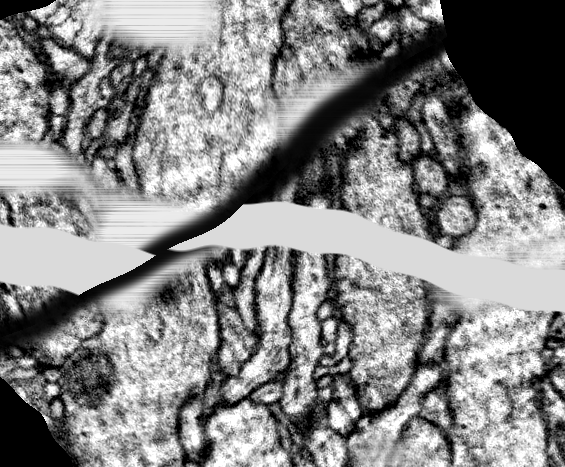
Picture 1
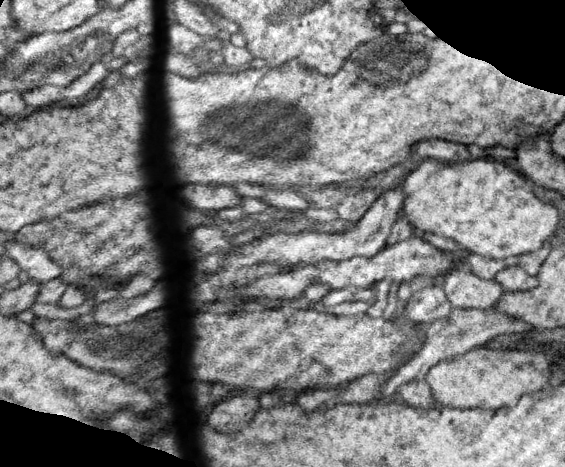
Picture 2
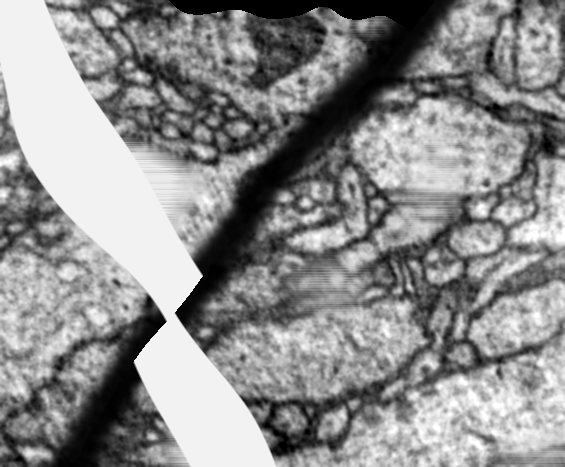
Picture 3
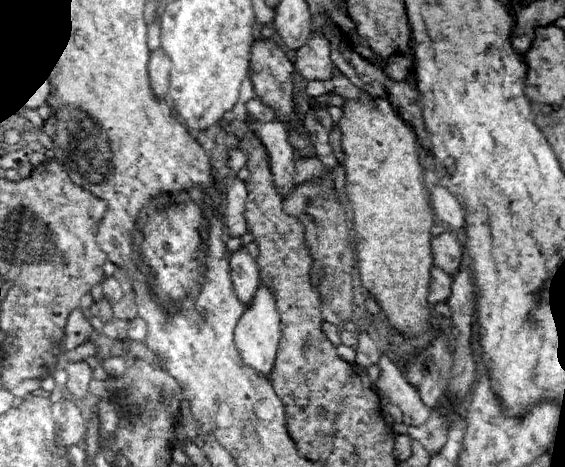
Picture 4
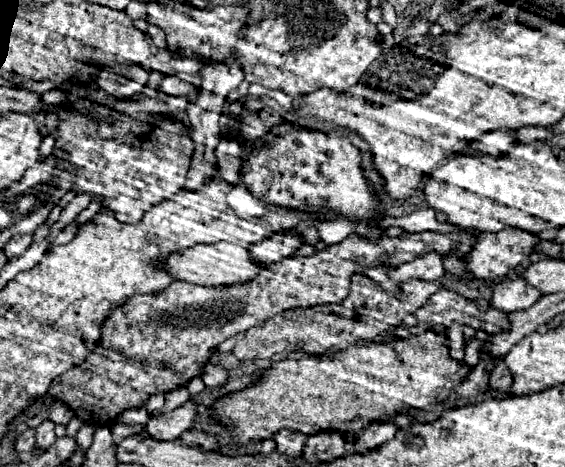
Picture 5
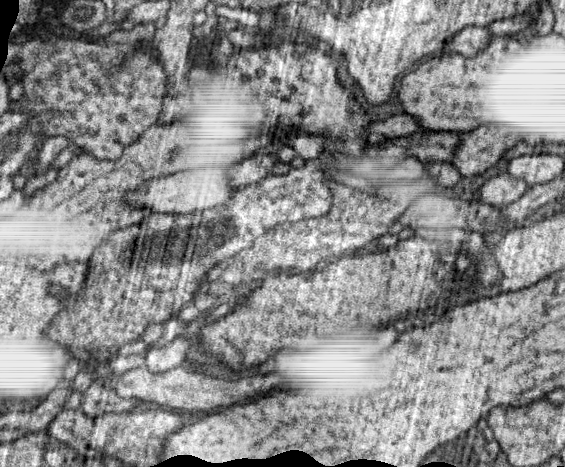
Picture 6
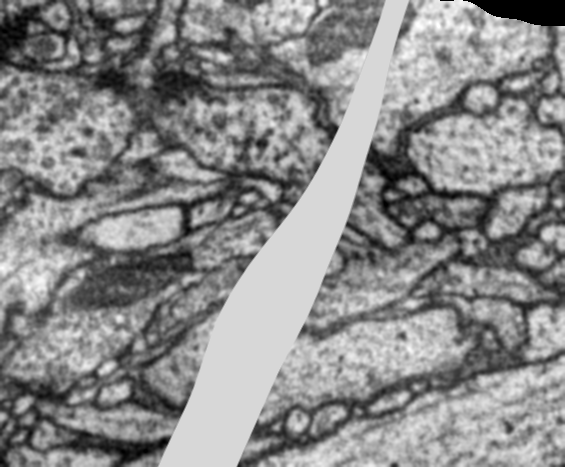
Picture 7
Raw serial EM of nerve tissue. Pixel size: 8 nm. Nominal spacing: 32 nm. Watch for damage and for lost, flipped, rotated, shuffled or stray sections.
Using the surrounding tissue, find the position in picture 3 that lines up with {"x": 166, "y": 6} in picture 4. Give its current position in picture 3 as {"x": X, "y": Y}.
{"x": 474, "y": 101}

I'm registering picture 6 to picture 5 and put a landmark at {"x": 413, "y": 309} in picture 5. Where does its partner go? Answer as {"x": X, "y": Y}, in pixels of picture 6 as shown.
{"x": 399, "y": 215}

